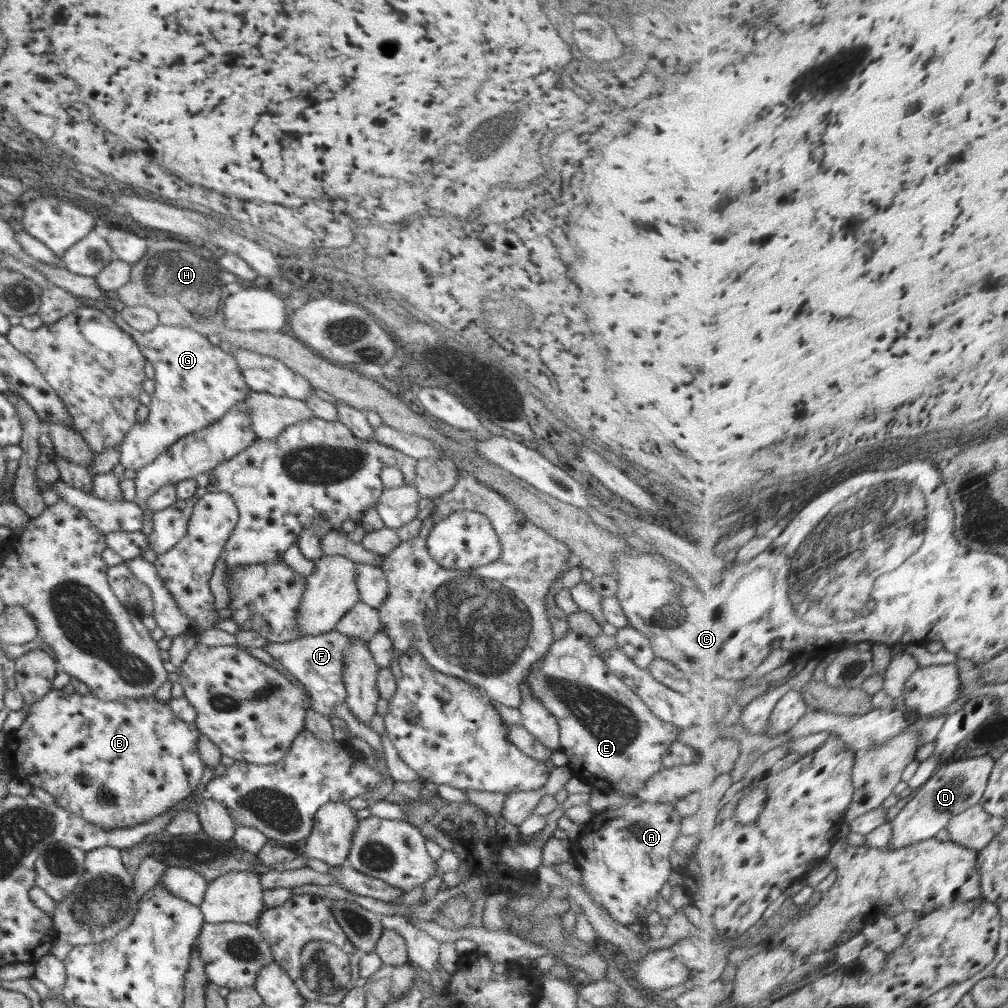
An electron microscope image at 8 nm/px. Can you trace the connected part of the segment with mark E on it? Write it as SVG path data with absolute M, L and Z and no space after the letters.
M570 629L562 639L550 645L540 668L532 668L520 686L521 692L528 689L552 717L559 727L559 751L568 759L568 768L573 776L602 792L624 792L633 796L644 787L652 775L662 770L664 753L672 743L678 741L682 730L668 722L660 721L642 699L632 692L603 661L602 655L591 643L592 637L576 634Z

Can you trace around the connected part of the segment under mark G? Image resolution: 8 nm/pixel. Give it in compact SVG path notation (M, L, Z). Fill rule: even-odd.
M118 314L112 320L139 346L140 352L146 361L154 368L155 391L151 394L149 417L144 422L137 422L135 427L128 431L122 444L119 446L120 464L138 472L143 466L151 465L165 450L172 446L178 439L202 430L220 420L237 402L245 400L250 388L240 376L238 363L232 353L225 352L218 345L209 343L207 337L185 326L168 326L160 323L148 332L140 332L126 324Z

